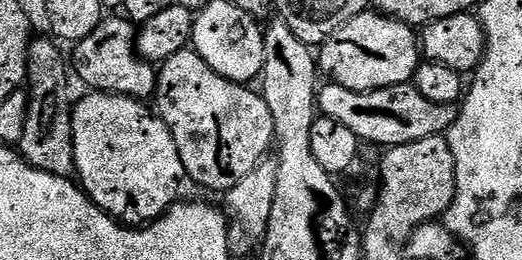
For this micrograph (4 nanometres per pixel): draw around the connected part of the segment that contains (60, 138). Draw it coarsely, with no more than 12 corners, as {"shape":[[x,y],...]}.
{"shape":[[50,36],[27,49],[27,118],[17,151],[75,173],[69,61]]}

